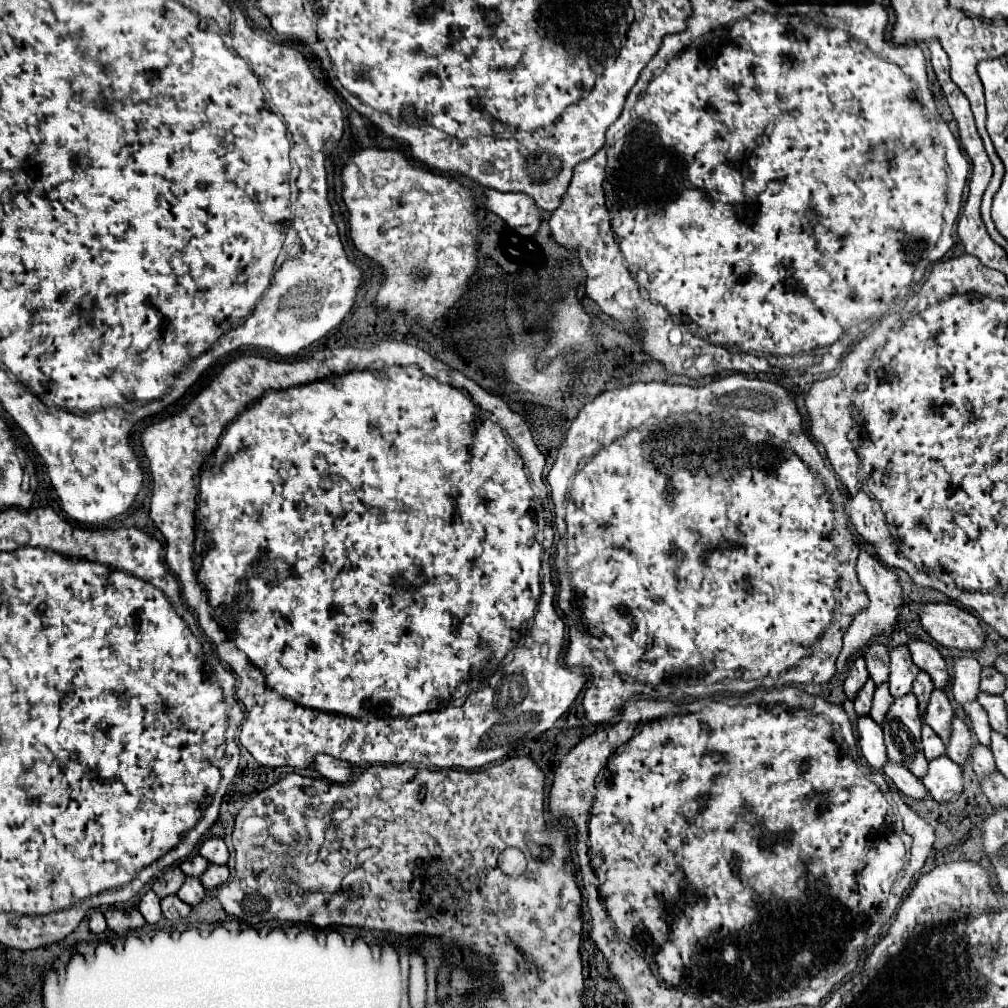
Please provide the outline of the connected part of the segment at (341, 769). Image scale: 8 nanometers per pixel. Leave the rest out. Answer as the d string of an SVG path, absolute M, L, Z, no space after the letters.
M319 754L319 756L317 756L315 770L317 770L323 778L327 778L327 780L331 780L331 782L339 782L339 784L351 780L351 774L353 774L349 762L331 758L331 756L327 756L327 754Z

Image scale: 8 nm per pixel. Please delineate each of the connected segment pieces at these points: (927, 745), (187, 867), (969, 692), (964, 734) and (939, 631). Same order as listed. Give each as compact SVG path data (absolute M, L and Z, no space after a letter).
M923 726L923 748L925 748L925 758L927 760L935 760L939 756L945 754L945 746L939 740L939 736L935 736L935 732L931 730L931 726Z
M193 854L187 860L183 860L179 864L179 868L183 870L185 876L197 876L199 878L205 872L205 868L207 868L207 860L203 860L199 854Z
M959 658L955 660L955 678L953 678L953 696L959 704L975 702L979 694L981 680L981 664L975 658Z
M955 716L953 720L953 734L951 734L951 740L949 740L949 746L947 746L947 756L959 764L959 766L965 766L969 756L971 756L971 748L973 748L973 738L971 738L971 730Z
M925 604L921 624L933 640L947 648L977 652L985 646L985 632L979 620L953 604Z

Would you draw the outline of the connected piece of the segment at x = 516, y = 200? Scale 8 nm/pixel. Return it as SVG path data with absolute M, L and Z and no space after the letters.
M485 190L485 206L497 216L501 216L513 230L521 232L523 236L533 236L543 220L541 210L527 194Z

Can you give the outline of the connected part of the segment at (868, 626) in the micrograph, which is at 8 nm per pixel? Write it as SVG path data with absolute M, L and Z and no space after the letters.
M861 550L859 560L857 560L857 576L859 576L859 582L865 586L867 594L869 594L869 606L859 616L855 616L853 624L849 626L849 630L843 636L843 648L837 656L837 672L843 672L847 662L851 658L855 658L861 648L871 644L871 640L875 636L891 634L897 628L899 610L903 606L903 588L897 580L897 574L889 566L885 566L879 558L875 558L873 554L869 554L865 550Z

